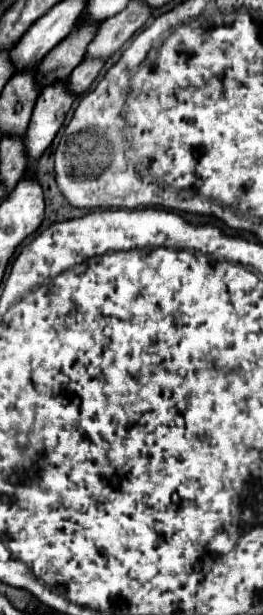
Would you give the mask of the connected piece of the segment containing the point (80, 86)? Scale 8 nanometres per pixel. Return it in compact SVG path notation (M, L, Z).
M89 59L89 61L79 63L79 65L73 69L73 73L71 73L69 81L67 81L67 89L69 89L71 93L75 93L75 95L83 95L83 93L89 89L91 81L99 75L103 63L105 63L105 61L99 61L99 59Z

